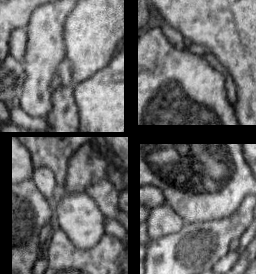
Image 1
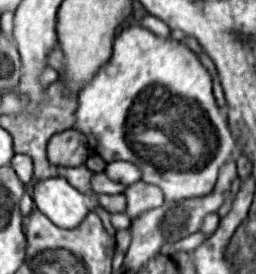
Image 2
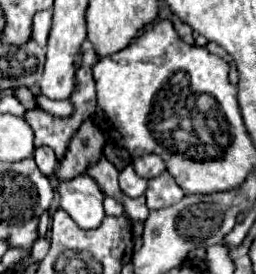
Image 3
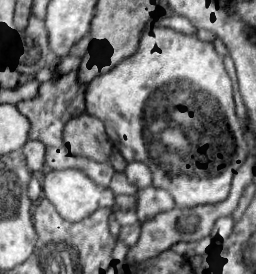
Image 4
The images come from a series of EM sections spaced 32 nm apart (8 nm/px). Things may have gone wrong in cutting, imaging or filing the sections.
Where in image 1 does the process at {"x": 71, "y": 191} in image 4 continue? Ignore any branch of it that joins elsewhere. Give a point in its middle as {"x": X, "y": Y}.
{"x": 83, "y": 223}

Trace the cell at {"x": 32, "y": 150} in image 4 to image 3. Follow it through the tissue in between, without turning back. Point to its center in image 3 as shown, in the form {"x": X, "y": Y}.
{"x": 45, "y": 158}

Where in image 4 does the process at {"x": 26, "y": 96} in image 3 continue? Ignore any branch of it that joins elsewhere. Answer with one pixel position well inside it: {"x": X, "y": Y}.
{"x": 7, "y": 78}

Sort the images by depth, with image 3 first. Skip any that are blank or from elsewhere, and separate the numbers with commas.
3, 1, 2, 4

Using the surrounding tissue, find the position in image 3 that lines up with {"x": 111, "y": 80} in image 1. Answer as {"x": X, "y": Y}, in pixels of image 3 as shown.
{"x": 131, "y": 63}

